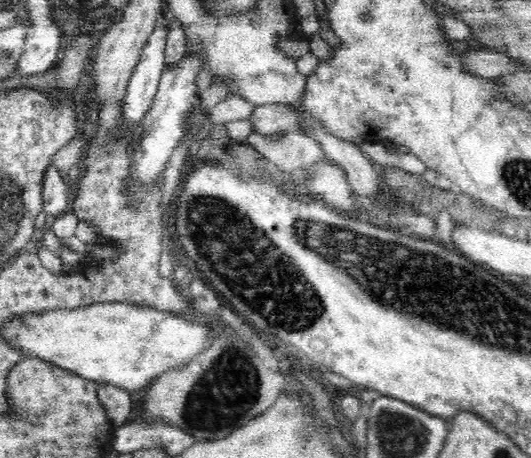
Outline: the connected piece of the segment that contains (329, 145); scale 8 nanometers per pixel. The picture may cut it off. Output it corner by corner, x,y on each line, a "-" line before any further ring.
317,120
308,125
306,134
320,143
328,161
338,164
346,172
352,189
359,195
373,197
379,191
379,174
359,147
327,134

